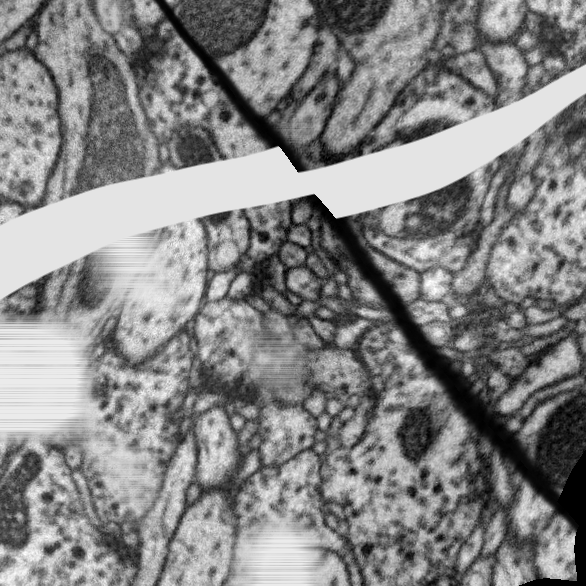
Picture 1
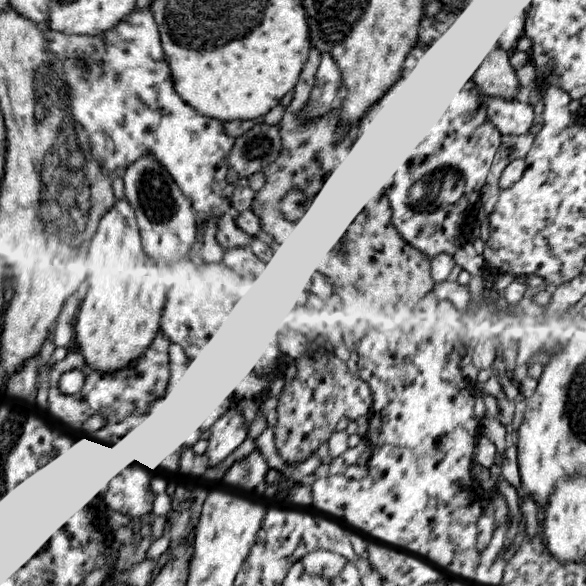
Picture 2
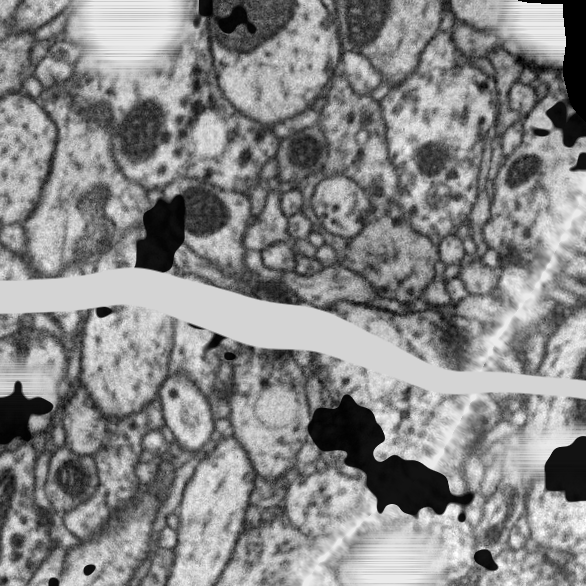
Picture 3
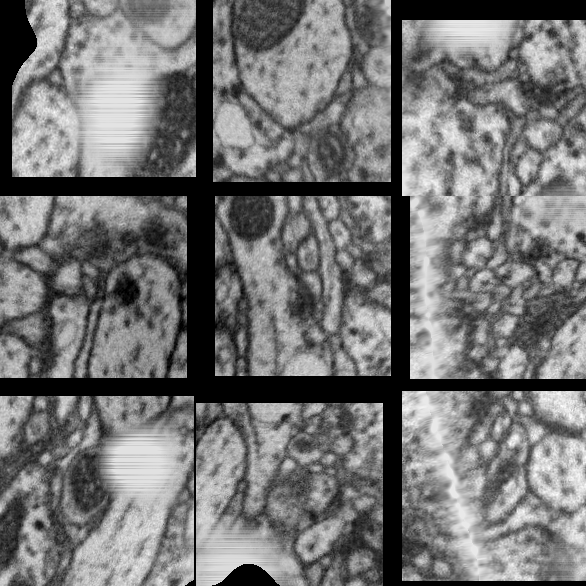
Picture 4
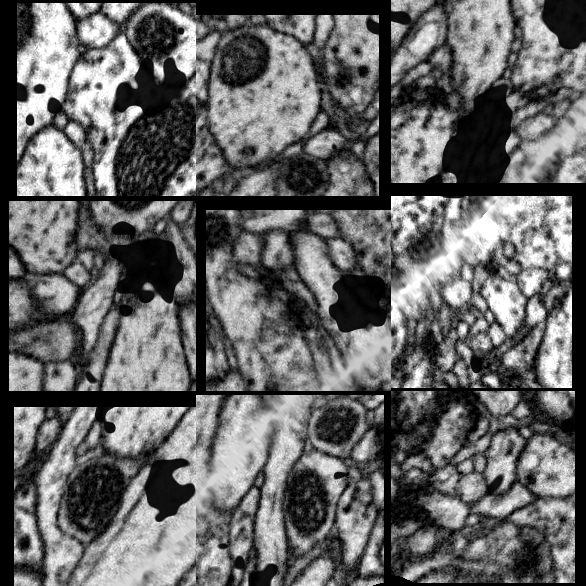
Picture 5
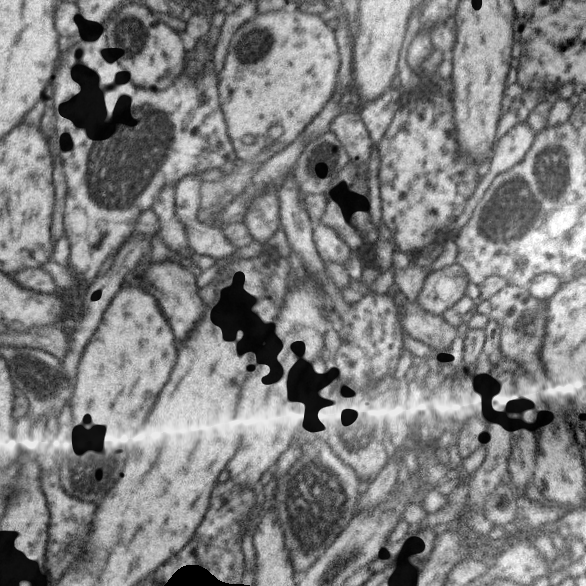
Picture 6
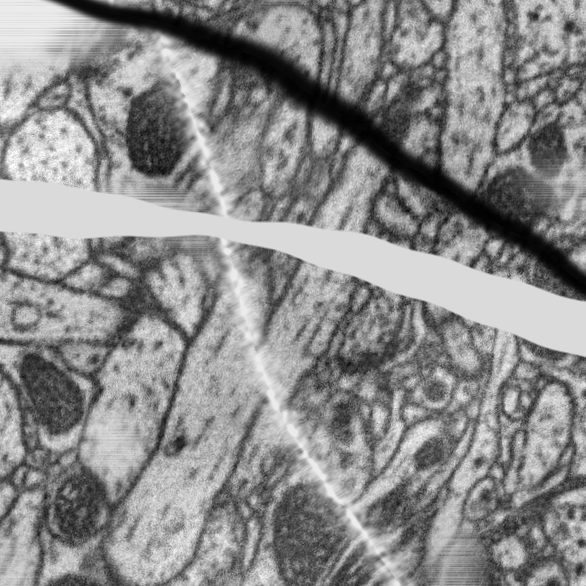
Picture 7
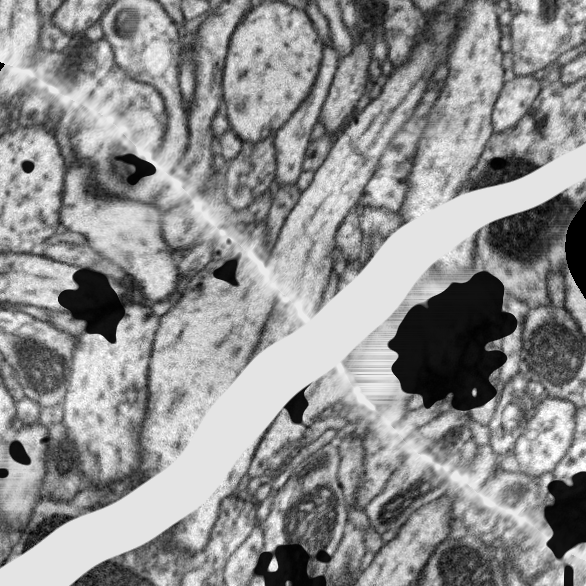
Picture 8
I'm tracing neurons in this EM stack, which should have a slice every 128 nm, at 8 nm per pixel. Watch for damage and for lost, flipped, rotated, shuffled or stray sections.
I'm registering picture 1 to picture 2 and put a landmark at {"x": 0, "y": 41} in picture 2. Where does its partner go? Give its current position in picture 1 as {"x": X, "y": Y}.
{"x": 67, "y": 44}

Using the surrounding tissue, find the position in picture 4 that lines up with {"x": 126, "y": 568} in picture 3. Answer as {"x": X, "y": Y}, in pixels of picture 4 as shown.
{"x": 133, "y": 552}

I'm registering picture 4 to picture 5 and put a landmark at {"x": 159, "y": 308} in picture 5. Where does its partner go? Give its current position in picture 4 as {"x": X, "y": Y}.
{"x": 156, "y": 302}

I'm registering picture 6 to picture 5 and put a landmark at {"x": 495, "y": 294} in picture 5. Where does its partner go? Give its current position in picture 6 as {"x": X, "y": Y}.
{"x": 499, "y": 299}

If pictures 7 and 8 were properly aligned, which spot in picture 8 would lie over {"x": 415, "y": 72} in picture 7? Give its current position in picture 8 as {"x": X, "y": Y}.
{"x": 413, "y": 74}

